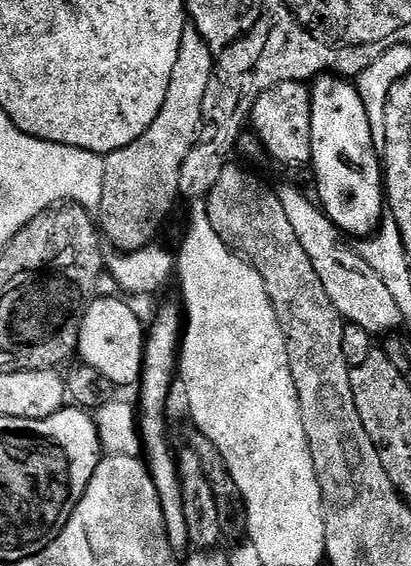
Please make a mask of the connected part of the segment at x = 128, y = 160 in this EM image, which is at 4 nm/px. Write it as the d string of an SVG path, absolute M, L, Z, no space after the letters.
M185 29L162 112L154 116L154 124L150 124L134 144L126 144L126 148L118 148L118 152L105 157L98 225L103 237L109 243L112 241L117 251L149 249L172 205L178 202L178 176L182 173L182 164L186 164L186 156L190 156L190 148L194 148L196 137L200 135L202 100L206 100L213 65L214 52L206 40L202 40L196 29Z

